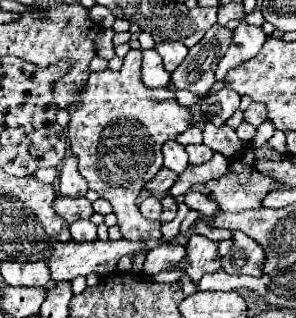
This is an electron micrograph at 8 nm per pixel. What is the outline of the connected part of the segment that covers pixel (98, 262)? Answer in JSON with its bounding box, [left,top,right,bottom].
[48,238,146,282]

